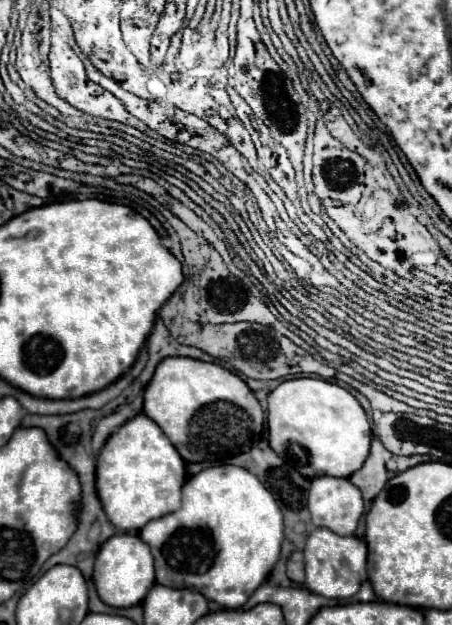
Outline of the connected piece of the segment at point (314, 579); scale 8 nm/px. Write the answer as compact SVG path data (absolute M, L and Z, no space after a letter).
M317 528L305 542L305 586L325 598L349 598L367 580L367 544L355 536L337 536L327 528Z

